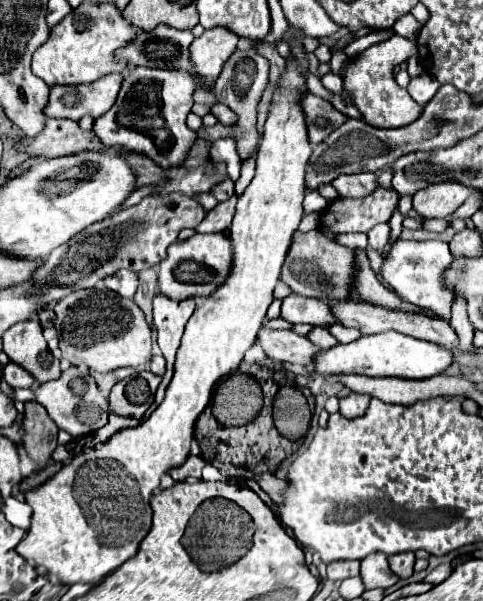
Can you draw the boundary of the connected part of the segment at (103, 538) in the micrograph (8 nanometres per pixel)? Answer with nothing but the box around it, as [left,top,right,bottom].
[16,35,312,585]

